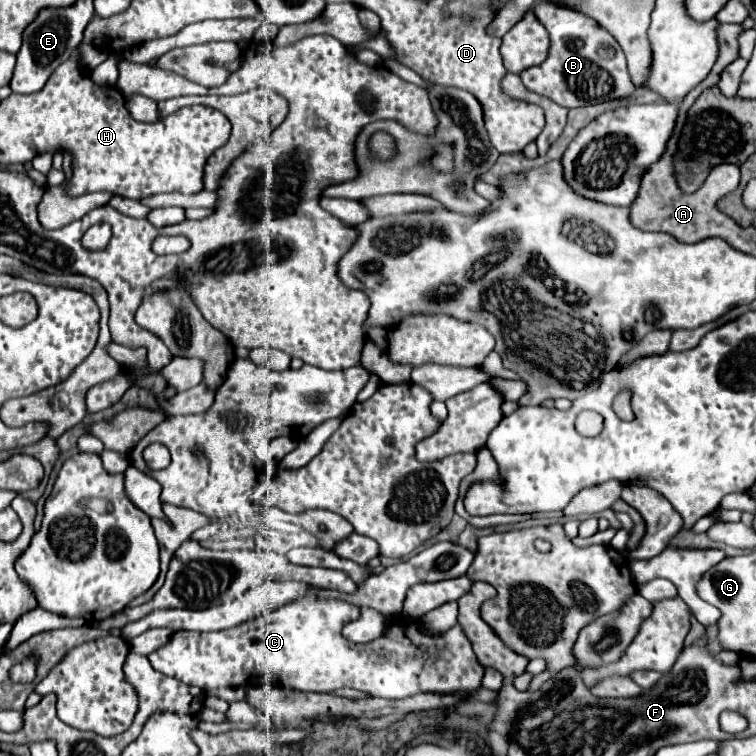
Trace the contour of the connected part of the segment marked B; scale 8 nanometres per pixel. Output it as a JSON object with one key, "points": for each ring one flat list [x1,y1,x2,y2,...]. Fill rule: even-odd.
{"points":[[546,2,538,4,534,8,534,14,540,22,544,22,544,28,550,34,550,52,540,66,528,68,520,74,524,86,530,92,542,94,564,108,578,108,604,102,604,84,606,100,628,98,634,94,636,86,628,74,624,52,620,50,620,44,608,30,600,28,594,20,586,18,584,14,570,12,566,8],[604,44,606,52,602,52]]}

